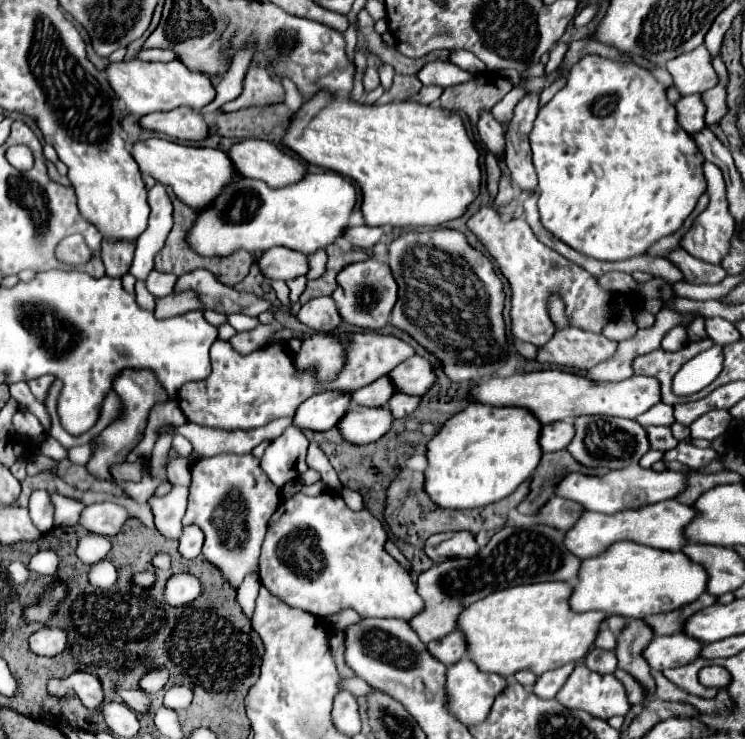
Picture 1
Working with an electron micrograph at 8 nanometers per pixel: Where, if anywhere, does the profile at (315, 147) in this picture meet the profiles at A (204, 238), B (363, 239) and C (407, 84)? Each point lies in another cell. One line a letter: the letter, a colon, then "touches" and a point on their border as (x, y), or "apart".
A: touches (346, 177)
B: touches (375, 226)
C: touches (396, 101)

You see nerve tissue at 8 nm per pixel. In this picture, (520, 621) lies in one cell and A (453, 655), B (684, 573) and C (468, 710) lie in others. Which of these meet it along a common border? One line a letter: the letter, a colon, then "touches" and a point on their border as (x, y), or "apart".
A: touches (465, 639)
B: touches (583, 611)
C: touches (483, 669)

